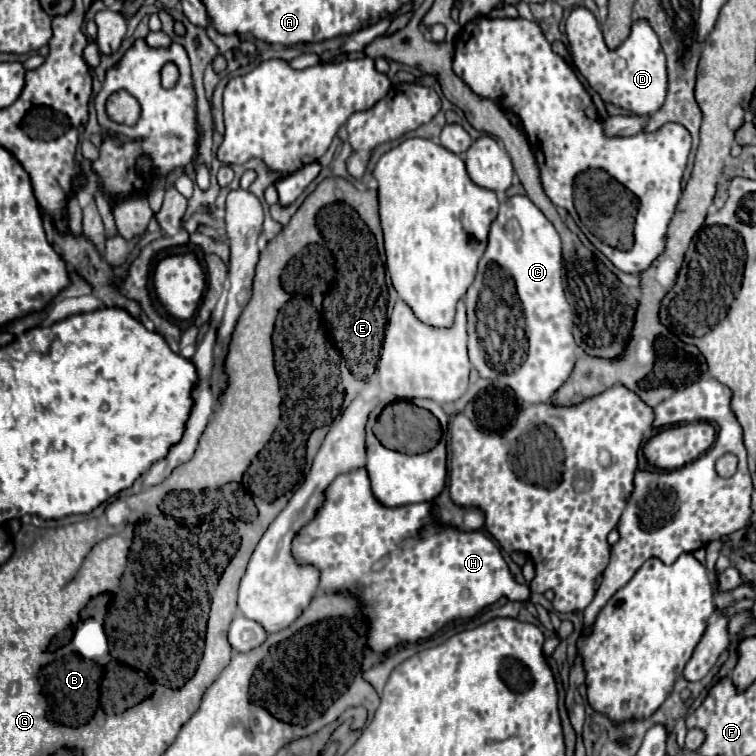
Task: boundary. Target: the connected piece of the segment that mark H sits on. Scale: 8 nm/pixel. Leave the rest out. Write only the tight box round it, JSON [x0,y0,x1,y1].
[292,469,530,653]

